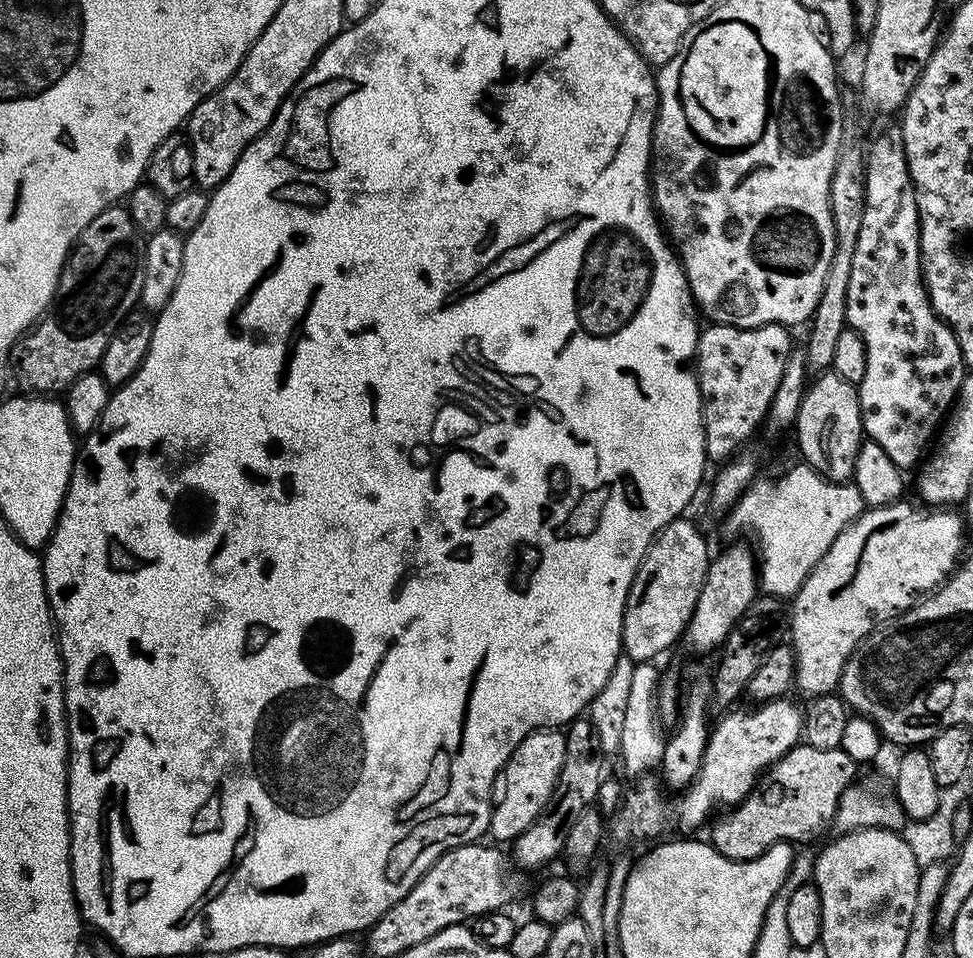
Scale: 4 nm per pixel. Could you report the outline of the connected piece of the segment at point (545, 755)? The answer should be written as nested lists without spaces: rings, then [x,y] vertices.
[[[537,730],[529,734],[512,752],[502,769],[504,793],[499,793],[492,809],[490,836],[511,842],[539,820],[560,777],[566,759],[566,735],[560,730]]]

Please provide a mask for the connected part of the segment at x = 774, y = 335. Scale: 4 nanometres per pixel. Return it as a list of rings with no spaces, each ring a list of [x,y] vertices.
[[[709,323],[707,327],[696,342],[694,372],[700,381],[700,399],[704,401],[704,451],[709,461],[724,462],[737,455],[763,425],[794,341],[782,324],[735,328]]]

